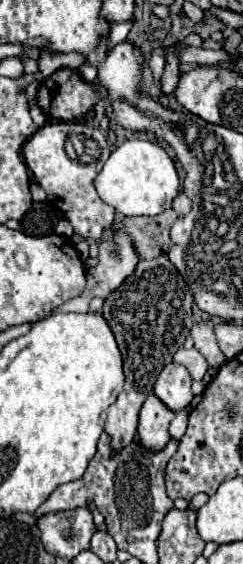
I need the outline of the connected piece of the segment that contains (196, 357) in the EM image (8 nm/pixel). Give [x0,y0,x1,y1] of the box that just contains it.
[174,348,208,381]

